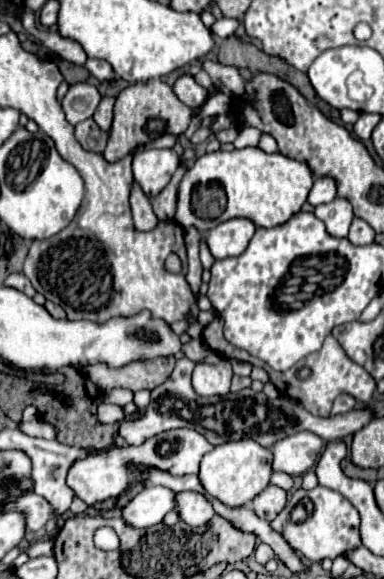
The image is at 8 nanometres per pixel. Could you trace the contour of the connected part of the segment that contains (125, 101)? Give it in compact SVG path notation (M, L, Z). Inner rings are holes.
M154 78L150 82L136 82L130 84L128 88L124 88L118 96L116 96L116 104L114 104L114 122L110 128L110 136L108 136L108 146L104 150L104 158L108 162L118 162L128 154L134 154L134 150L142 144L150 144L154 138L162 136L162 134L182 134L188 124L192 120L192 110L180 102L176 98L176 94L172 92L172 88L168 84L164 84L160 78ZM150 118L160 118L164 120L164 132L148 132L146 130L146 122Z

